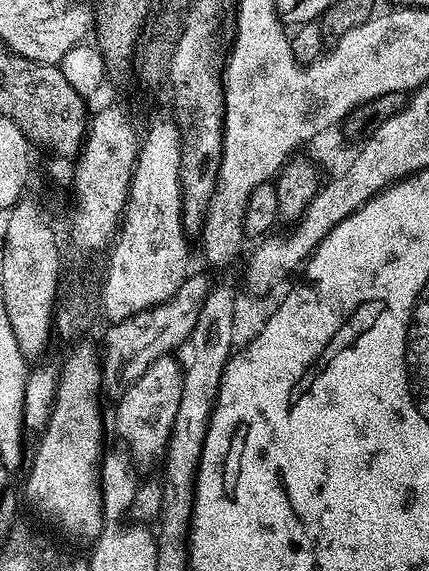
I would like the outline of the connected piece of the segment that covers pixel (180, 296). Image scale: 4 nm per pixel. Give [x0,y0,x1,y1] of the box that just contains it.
[101,274,212,398]

